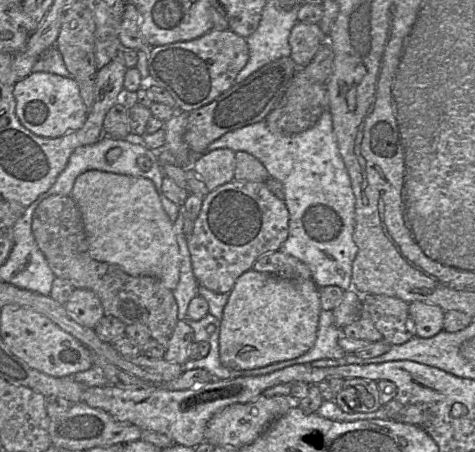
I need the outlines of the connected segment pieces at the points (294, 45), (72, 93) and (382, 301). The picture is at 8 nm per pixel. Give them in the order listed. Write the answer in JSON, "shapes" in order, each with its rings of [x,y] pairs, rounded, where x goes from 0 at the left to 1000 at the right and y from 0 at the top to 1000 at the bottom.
{"shapes":[[[[625,49],[608,77],[611,126],[625,148],[651,142],[672,113],[686,82],[669,53]]],[[[67,159],[36,179],[27,210],[34,223],[32,250],[44,277],[84,303],[120,305],[158,292],[175,281],[189,246],[156,175],[103,159]]],[[[762,653],[760,699],[783,708],[806,754],[823,763],[846,761],[874,743],[859,677],[857,668],[834,657]]]]}

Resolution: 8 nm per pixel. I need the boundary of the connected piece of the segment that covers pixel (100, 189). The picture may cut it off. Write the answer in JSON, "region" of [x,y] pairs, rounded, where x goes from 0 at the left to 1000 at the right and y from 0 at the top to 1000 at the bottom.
{"region":[[[187,376],[158,396],[149,436],[173,478],[192,571],[246,586],[276,611],[324,611],[360,644],[373,635],[379,615],[381,566],[373,524],[364,509],[366,491],[347,469],[320,398],[303,392]]]}

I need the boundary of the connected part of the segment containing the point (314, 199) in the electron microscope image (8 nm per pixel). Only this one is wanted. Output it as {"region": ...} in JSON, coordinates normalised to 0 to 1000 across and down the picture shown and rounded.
{"region":[[[686,243],[663,277],[619,299],[598,299],[571,290],[558,268],[484,290],[444,316],[432,338],[461,327],[482,327],[493,336],[514,334],[539,347],[560,372],[566,392],[589,400],[598,414],[598,447],[608,467],[606,524],[587,555],[608,562],[642,582],[672,637],[712,633],[720,642],[741,637],[741,582],[752,562],[745,535],[747,436],[726,363],[714,338],[701,290],[697,250]]]}

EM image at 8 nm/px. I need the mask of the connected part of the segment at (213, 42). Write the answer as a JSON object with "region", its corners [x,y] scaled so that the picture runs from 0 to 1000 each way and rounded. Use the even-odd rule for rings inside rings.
{"region":[[[446,64],[423,82],[320,104],[312,119],[312,188],[347,197],[366,217],[371,239],[398,252],[480,201],[524,131],[518,84],[486,66]]]}

